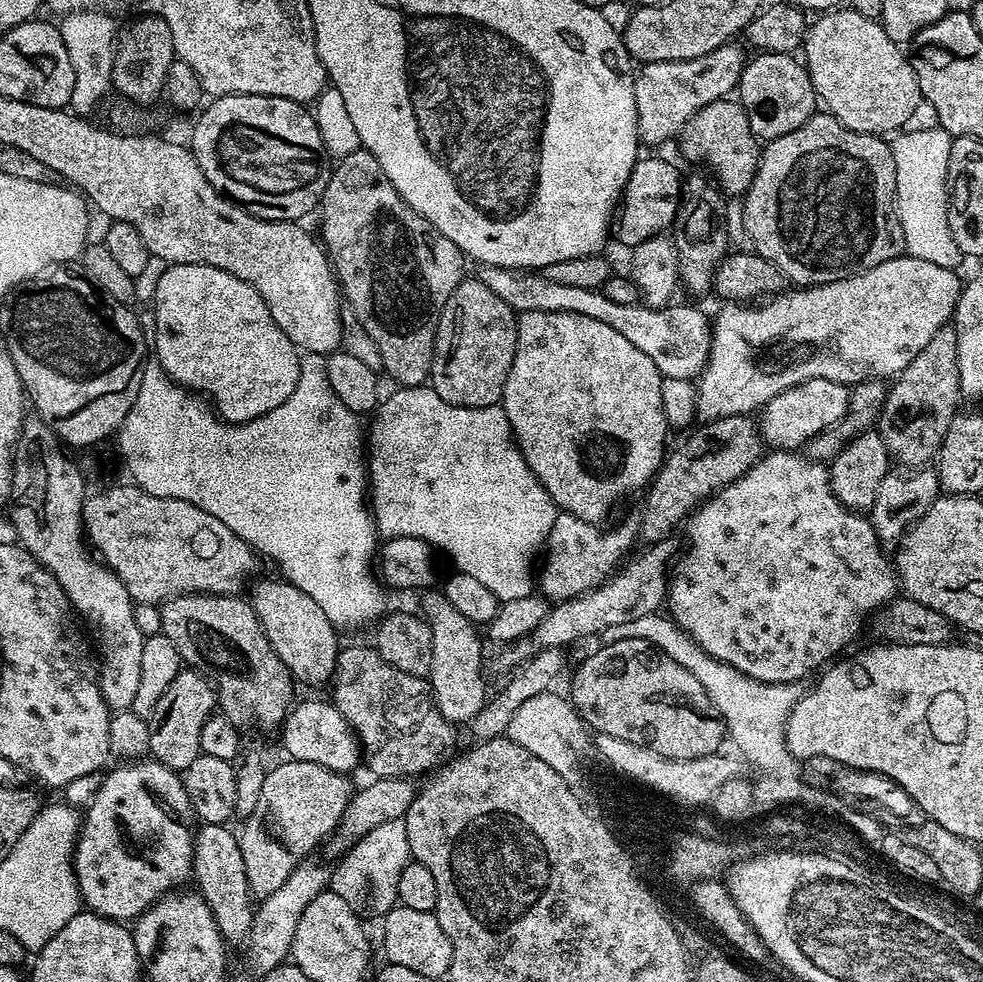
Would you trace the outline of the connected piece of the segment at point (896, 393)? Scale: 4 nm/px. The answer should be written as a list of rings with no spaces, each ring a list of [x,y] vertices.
[[[940,328],[891,384],[878,413],[878,431],[889,457],[895,463],[897,460],[904,464],[900,466],[931,465],[937,459],[943,436],[962,403],[954,328]]]

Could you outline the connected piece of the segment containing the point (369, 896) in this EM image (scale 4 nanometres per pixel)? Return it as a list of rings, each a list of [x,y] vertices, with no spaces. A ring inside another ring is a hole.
[[[403,819],[383,822],[348,848],[346,855],[340,860],[341,864],[337,866],[336,870],[334,868],[331,871],[330,891],[338,894],[338,898],[342,898],[357,910],[363,910],[369,904],[377,914],[386,913],[397,907],[398,878],[401,876],[402,870],[406,870],[406,866],[411,860],[410,838],[406,836],[406,826]]]

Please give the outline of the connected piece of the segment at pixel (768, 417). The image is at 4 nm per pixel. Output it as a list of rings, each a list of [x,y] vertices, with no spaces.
[[[821,376],[782,390],[782,394],[770,398],[770,402],[759,409],[758,423],[763,443],[772,450],[799,449],[820,432],[843,420],[848,412],[849,399],[849,385],[830,382]]]

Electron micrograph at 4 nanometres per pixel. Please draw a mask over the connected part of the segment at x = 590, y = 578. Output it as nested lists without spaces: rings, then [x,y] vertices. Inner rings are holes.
[[[557,511],[554,526],[550,526],[548,531],[548,541],[544,543],[542,563],[538,568],[538,588],[549,601],[569,600],[597,588],[616,570],[621,563],[620,558],[638,538],[635,519],[628,520],[617,528],[608,528],[605,532],[599,532],[600,530],[597,525],[588,524],[574,514]]]

